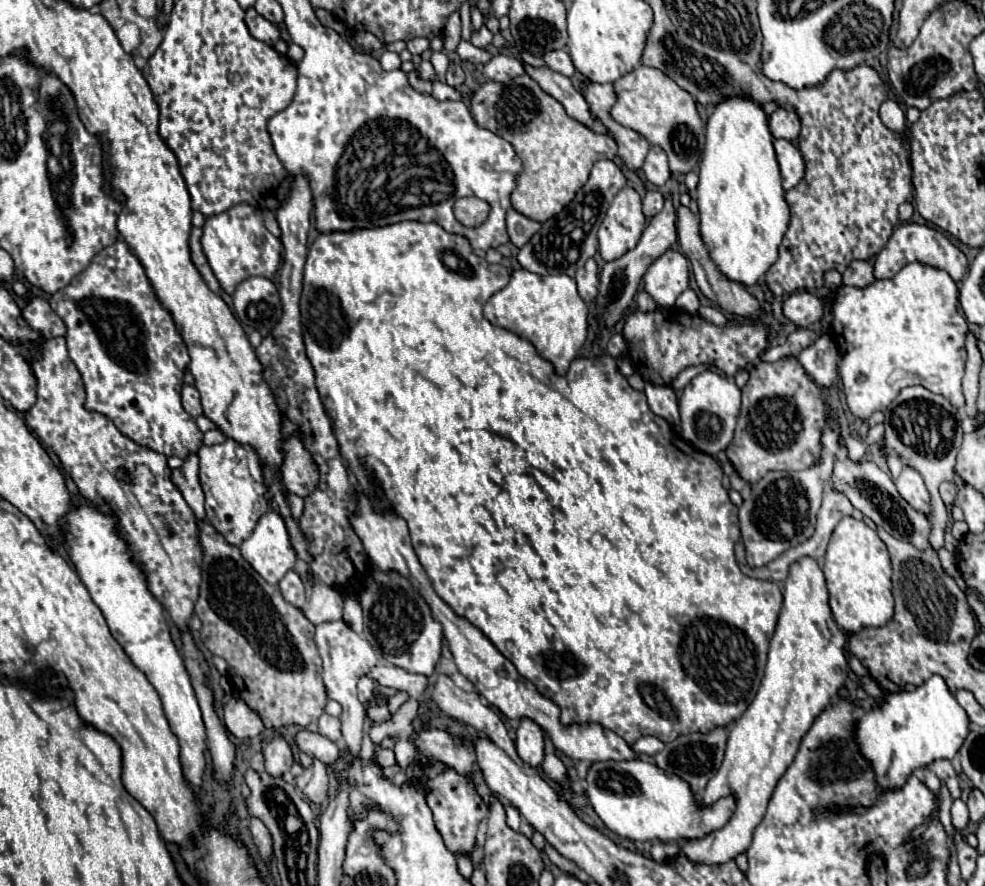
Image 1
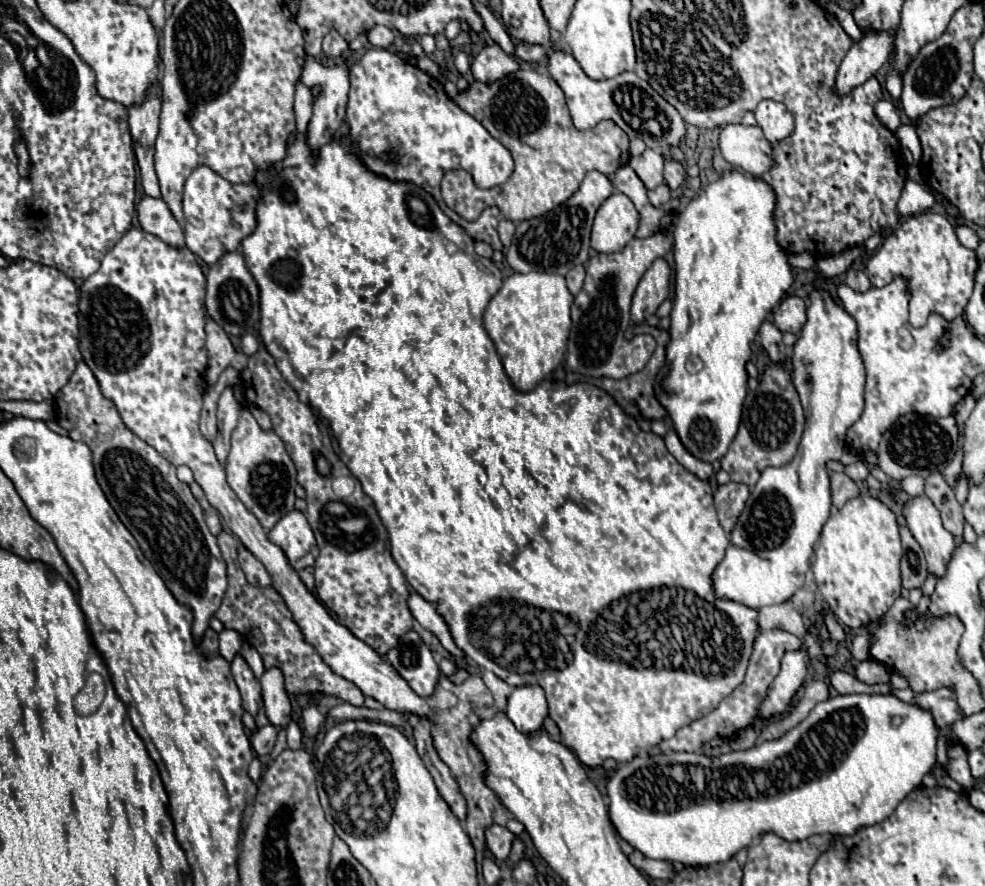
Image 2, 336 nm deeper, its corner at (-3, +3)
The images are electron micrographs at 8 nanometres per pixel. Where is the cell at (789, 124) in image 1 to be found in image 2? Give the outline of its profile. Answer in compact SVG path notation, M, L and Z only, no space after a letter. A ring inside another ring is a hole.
M762 100L754 114L756 114L758 126L764 130L764 136L770 144L784 140L794 130L794 118L782 102Z

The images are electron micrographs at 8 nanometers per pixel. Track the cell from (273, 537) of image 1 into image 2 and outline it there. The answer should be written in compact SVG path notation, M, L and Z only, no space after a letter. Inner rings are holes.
M292 510L284 518L280 518L278 524L268 532L268 536L270 542L278 544L286 552L286 558L298 570L312 566L318 558L318 544L314 532L306 516L298 510Z

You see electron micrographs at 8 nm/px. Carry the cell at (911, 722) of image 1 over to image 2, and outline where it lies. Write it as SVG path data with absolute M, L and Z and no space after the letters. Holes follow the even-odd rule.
M890 694L834 696L818 702L808 718L782 738L762 742L750 750L732 750L720 754L720 758L694 752L636 756L608 778L608 814L616 832L636 850L654 860L680 862L684 866L726 862L766 832L788 842L800 842L814 834L852 836L860 828L882 822L922 784L922 778L936 764L936 736L938 726L930 712L914 704L904 704ZM894 716L902 720L898 726L892 724ZM846 744L850 744L850 754Z

